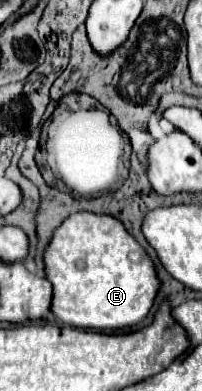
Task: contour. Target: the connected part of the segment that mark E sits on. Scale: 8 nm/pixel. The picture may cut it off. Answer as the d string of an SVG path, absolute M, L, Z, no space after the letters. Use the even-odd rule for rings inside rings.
M89 211L71 213L59 229L55 229L45 253L45 277L53 285L53 299L51 299L51 315L65 325L85 327L85 329L99 329L99 331L113 331L123 327L133 327L145 319L149 309L153 307L153 299L159 289L159 279L155 267L149 257L145 257L143 247L125 231L123 223L109 215L97 215ZM131 255L139 255L139 261L133 261Z

